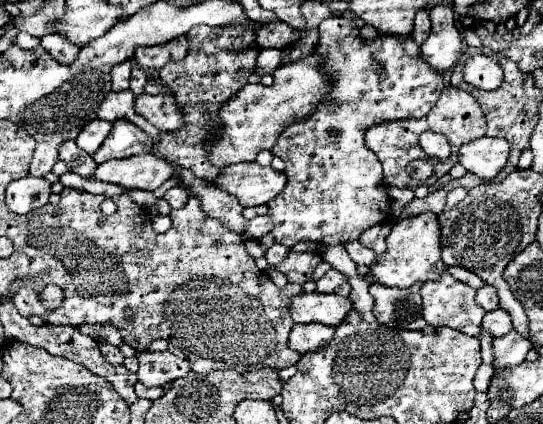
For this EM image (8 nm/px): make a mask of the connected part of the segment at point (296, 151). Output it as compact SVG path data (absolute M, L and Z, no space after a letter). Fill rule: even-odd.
M330 16L330 18L322 20L320 26L318 26L318 32L320 32L320 36L318 36L316 54L320 54L322 64L324 64L324 72L326 72L328 78L330 78L330 86L328 86L328 92L326 92L330 100L320 102L320 104L316 106L316 110L310 114L310 118L292 122L288 128L284 128L284 130L280 132L278 140L276 140L274 148L272 148L272 154L278 156L278 158L282 158L284 164L286 164L286 170L284 170L284 174L286 174L286 188L284 188L276 198L272 198L272 200L268 202L268 216L270 216L272 222L274 222L272 236L276 238L278 244L284 244L284 246L288 246L288 248L292 248L292 246L294 246L296 242L300 242L300 240L312 240L312 242L328 244L328 246L332 246L332 244L344 244L344 242L348 242L348 240L358 240L364 230L368 230L368 228L372 228L372 226L382 224L382 222L388 220L388 216L390 216L388 186L386 186L386 180L384 180L384 174L382 174L382 164L380 164L380 160L378 160L376 154L374 154L372 150L368 150L368 146L364 144L364 132L366 132L370 126L376 126L376 124L382 124L382 122L390 122L390 120L424 118L424 116L430 112L430 108L436 104L436 100L438 100L438 96L440 96L440 92L442 92L442 88L444 88L444 78L442 78L442 74L432 72L432 68L430 68L420 56L410 56L410 54L402 48L402 42L398 40L398 36L378 34L376 40L368 42L368 40L362 38L360 28L354 24L354 20L342 18L342 16L340 16L340 18L338 18L338 16ZM374 61L378 63L378 68L373 68Z

